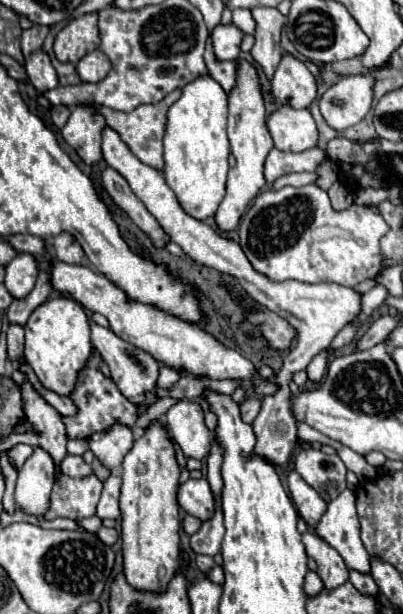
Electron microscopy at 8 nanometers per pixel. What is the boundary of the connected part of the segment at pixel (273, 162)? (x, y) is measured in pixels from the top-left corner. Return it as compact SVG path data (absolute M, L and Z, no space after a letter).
M272 148L264 162L264 178L268 184L272 184L276 178L292 172L314 172L318 164L326 158L326 152L320 148L308 148L304 152L280 152L278 148Z

